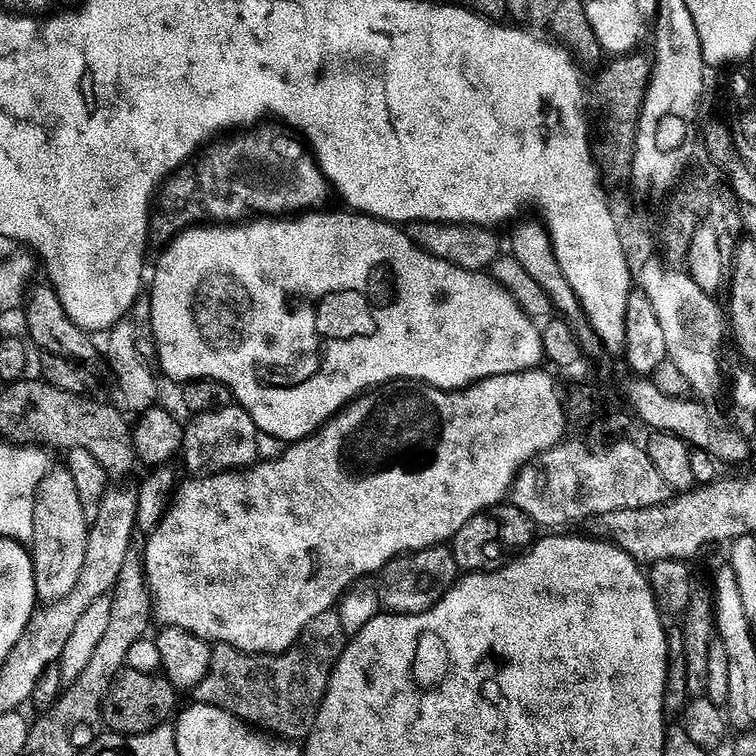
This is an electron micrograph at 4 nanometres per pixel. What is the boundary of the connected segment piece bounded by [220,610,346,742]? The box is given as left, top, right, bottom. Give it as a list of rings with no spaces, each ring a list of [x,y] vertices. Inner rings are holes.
[[[339,611],[318,614],[318,618],[314,618],[314,622],[306,626],[306,630],[292,647],[279,656],[262,656],[262,662],[268,664],[268,668],[262,670],[264,676],[256,678],[254,674],[250,674],[250,670],[254,668],[246,666],[246,704],[224,704],[220,708],[265,734],[289,742],[303,741],[312,735],[312,730],[316,727],[316,714],[328,692],[332,671],[336,669],[336,663],[345,647],[346,635]],[[280,696],[284,696],[284,704],[276,704],[276,700],[282,700]]]

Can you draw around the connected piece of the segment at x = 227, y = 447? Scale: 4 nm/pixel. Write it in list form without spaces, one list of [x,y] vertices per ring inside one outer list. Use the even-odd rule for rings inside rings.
[[[225,406],[201,416],[192,416],[184,424],[182,461],[192,474],[215,474],[251,468],[258,460],[255,436],[258,431],[252,416],[245,408]]]

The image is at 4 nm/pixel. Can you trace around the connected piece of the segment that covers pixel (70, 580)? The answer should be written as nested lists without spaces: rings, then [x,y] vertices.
[[[67,466],[53,467],[49,470],[36,491],[36,505],[33,506],[33,538],[30,541],[32,565],[36,571],[36,594],[41,601],[51,602],[66,598],[77,586],[78,578],[84,569],[88,549],[89,517],[78,502],[78,490]]]

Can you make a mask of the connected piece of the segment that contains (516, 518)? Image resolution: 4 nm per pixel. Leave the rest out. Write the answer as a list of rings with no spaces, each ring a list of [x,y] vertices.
[[[497,506],[487,512],[480,512],[458,534],[453,536],[450,547],[454,562],[464,574],[487,574],[507,568],[514,560],[519,560],[534,543],[534,525],[530,517],[522,514],[515,506]]]

